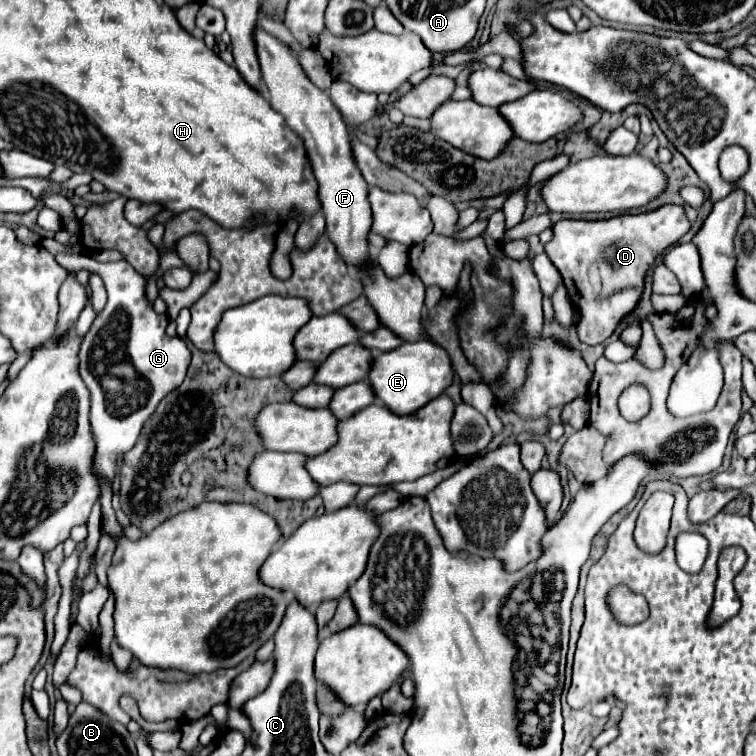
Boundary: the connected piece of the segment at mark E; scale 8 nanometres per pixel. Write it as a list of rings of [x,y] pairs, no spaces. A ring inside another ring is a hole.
[[[403,342],[399,348],[381,352],[373,358],[367,376],[375,396],[395,414],[413,414],[423,404],[443,394],[453,380],[453,368],[447,352],[431,342]]]

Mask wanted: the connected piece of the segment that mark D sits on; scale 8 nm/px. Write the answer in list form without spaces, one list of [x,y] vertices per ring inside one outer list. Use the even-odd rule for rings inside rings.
[[[663,204],[651,212],[623,214],[623,216],[613,216],[607,220],[595,220],[595,222],[591,222],[591,220],[559,220],[553,226],[555,236],[551,242],[545,244],[545,252],[551,258],[551,262],[555,264],[555,268],[561,272],[573,306],[577,306],[581,312],[581,318],[577,324],[581,342],[595,346],[613,334],[619,320],[625,314],[629,314],[635,308],[635,304],[639,302],[639,296],[643,292],[645,272],[651,270],[655,256],[661,254],[671,244],[675,244],[689,228],[691,228],[691,222],[687,220],[683,208],[677,204]]]

